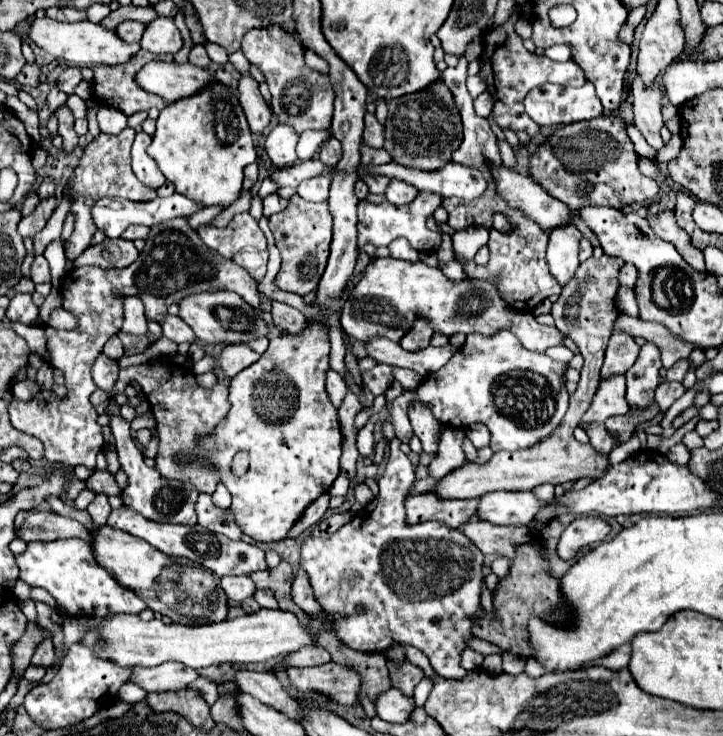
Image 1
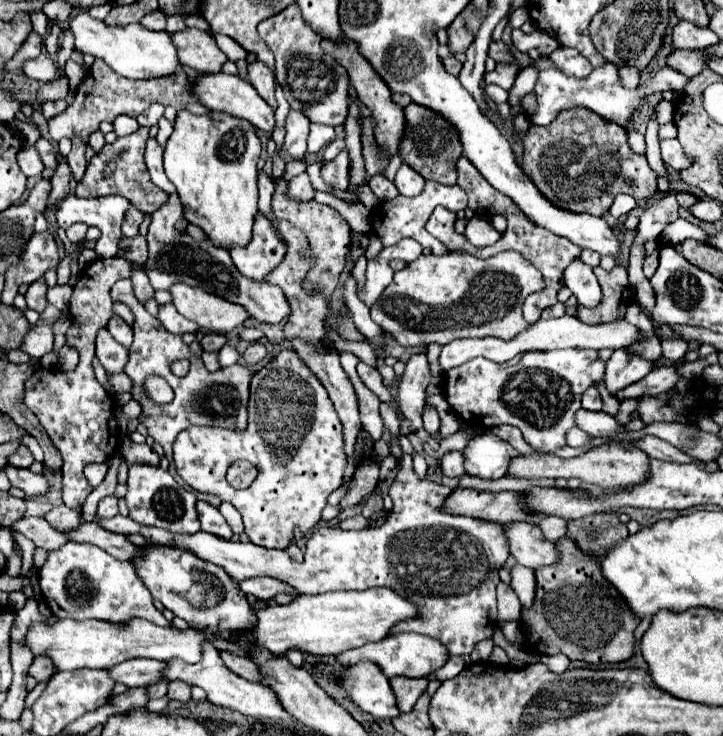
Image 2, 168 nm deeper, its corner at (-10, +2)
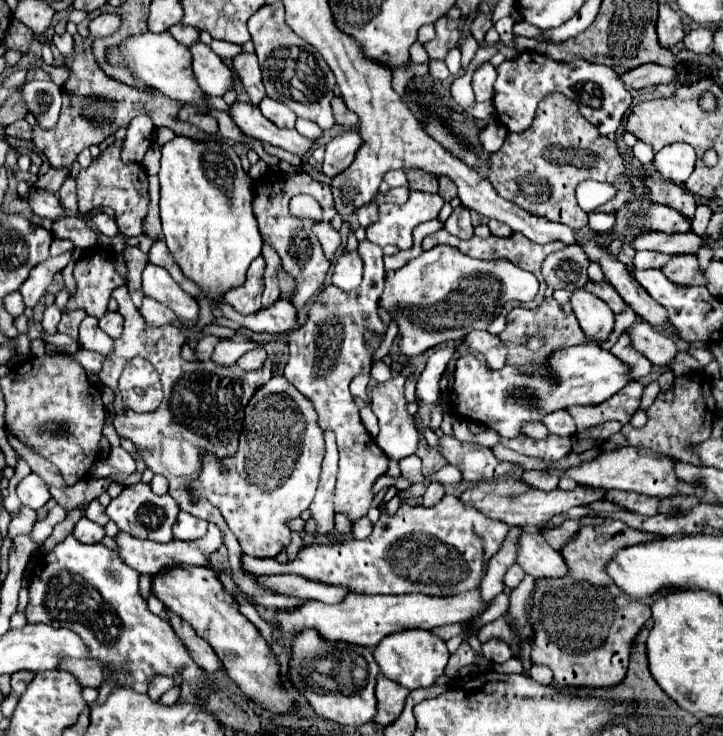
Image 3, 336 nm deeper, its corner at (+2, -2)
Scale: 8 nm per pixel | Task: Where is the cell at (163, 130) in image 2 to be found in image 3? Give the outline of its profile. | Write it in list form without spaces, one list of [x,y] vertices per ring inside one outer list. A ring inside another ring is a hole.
[[[152,145],[148,149],[148,155],[144,155],[142,167],[148,171],[148,175],[156,175],[158,173],[158,167],[160,167],[160,147],[158,145]]]

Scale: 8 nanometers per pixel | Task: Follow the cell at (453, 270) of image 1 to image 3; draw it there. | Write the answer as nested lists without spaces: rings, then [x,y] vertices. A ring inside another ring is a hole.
[[[412,191],[404,205],[378,205],[378,219],[366,227],[366,239],[374,245],[396,245],[398,249],[412,249],[412,229],[428,219],[436,219],[444,199],[436,193]]]

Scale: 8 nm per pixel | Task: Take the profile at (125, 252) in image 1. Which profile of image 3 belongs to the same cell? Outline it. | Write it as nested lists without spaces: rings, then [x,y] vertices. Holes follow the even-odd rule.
[[[126,247],[122,255],[124,255],[124,261],[128,265],[128,291],[130,291],[130,297],[132,297],[134,305],[140,307],[140,303],[144,299],[140,273],[144,271],[144,267],[148,263],[148,255],[142,253],[138,247]]]

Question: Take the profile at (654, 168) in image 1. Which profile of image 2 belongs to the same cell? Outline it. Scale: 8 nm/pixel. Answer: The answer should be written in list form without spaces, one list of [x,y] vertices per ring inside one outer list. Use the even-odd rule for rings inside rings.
[[[628,131],[628,142],[631,149],[639,154],[644,155],[646,153],[646,142],[644,135],[636,131]]]

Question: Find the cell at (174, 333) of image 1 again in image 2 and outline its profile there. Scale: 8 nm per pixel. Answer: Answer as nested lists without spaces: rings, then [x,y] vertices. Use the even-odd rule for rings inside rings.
[[[172,303],[160,305],[158,319],[160,319],[160,323],[164,325],[166,331],[176,333],[176,335],[184,335],[184,333],[194,333],[194,331],[198,331],[198,325],[192,323],[190,319],[184,319],[184,317],[176,311],[176,307],[174,307]]]

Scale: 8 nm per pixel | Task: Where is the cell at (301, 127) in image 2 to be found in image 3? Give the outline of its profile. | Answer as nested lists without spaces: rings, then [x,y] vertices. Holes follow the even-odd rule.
[[[264,97],[264,101],[258,107],[260,107],[262,115],[266,115],[276,127],[292,129],[296,123],[296,113],[292,113],[288,107],[284,107],[284,103],[276,103],[276,101]]]

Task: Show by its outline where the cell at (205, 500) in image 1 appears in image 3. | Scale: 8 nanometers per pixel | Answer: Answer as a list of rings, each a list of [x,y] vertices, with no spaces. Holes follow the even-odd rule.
[[[180,511],[172,531],[174,531],[174,539],[202,539],[208,531],[208,521],[198,519],[186,511]]]

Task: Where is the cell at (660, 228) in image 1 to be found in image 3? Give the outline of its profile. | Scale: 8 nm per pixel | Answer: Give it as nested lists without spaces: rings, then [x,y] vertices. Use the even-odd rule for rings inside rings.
[[[674,255],[662,267],[662,271],[670,281],[678,285],[706,285],[706,277],[698,265],[696,255]]]

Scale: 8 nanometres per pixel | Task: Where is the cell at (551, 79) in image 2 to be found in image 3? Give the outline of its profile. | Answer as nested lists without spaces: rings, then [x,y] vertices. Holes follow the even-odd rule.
[[[524,51],[516,59],[500,63],[496,73],[494,105],[498,111],[498,121],[508,127],[508,131],[526,131],[532,125],[540,99],[544,99],[548,93],[562,93],[572,99],[580,107],[580,113],[602,135],[616,133],[624,113],[632,105],[632,93],[624,87],[624,83],[620,83],[620,77],[610,67],[588,63],[584,59],[558,63],[536,51]]]

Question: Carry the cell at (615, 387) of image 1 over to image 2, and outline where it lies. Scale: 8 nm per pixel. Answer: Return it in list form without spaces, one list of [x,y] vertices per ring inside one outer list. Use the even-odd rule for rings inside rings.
[[[626,347],[616,349],[614,355],[606,361],[606,389],[610,391],[610,395],[614,395],[616,391],[646,377],[652,371],[652,367],[652,361],[642,359],[638,355],[630,355]]]

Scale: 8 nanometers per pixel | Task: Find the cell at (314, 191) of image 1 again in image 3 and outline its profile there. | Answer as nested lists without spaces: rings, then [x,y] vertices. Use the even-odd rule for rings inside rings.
[[[346,131],[338,137],[334,137],[328,145],[326,145],[326,155],[324,155],[324,163],[322,163],[322,173],[326,177],[336,177],[342,171],[346,171],[352,161],[354,161],[354,153],[360,147],[360,135],[356,131]]]

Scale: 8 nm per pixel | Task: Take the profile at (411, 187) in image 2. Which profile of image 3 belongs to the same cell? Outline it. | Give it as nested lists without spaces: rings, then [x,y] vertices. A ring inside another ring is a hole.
[[[392,169],[384,175],[384,181],[390,185],[390,187],[408,187],[408,179],[404,175],[404,171],[400,169]]]

